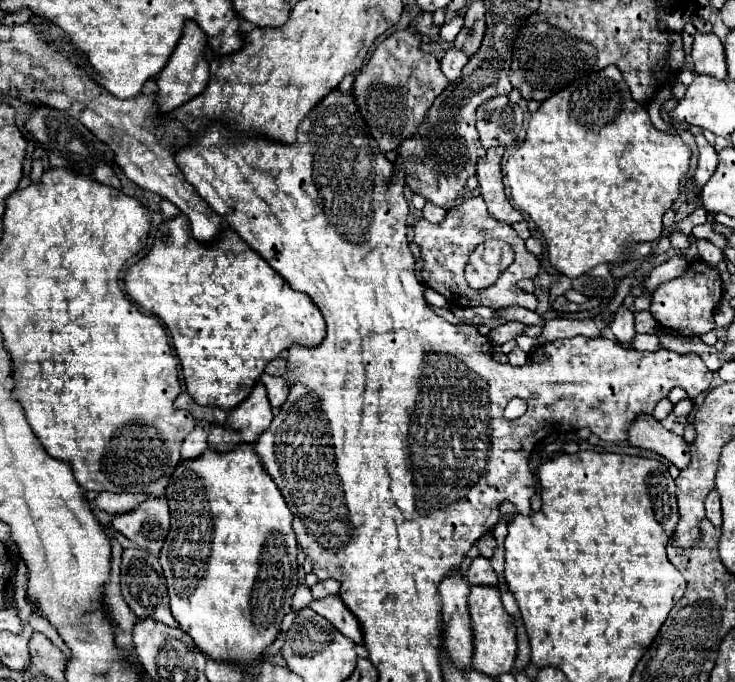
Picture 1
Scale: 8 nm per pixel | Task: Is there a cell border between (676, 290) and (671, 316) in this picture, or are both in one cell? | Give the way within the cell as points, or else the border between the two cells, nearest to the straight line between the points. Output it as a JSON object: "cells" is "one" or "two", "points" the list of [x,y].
{"cells":"one","points":[[673,303]]}

